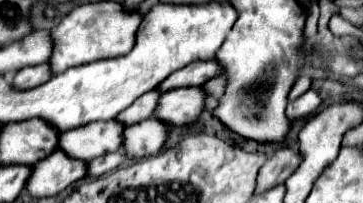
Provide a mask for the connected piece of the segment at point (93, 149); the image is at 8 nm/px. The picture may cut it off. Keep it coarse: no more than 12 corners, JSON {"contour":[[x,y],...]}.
{"contour":[[117,119],[87,123],[61,133],[59,149],[91,161],[117,151]]}

